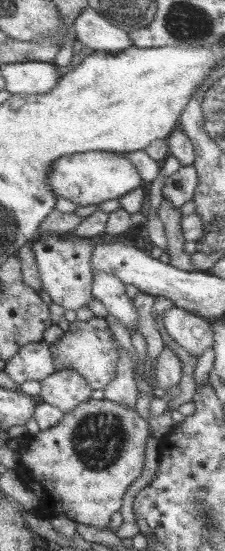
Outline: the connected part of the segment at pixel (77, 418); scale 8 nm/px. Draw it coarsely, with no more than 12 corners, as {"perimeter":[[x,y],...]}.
{"perimeter":[[90,398],[27,435],[37,518],[108,529],[148,422]]}

